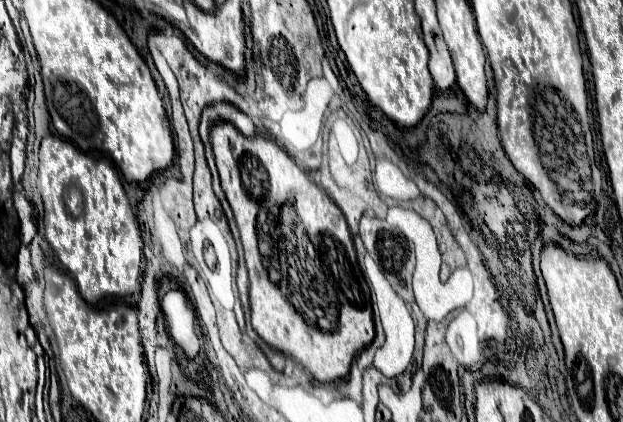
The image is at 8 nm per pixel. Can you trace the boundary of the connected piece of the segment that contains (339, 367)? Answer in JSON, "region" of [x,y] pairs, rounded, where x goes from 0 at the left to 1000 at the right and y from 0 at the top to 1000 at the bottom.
{"region":[[[388,538],[388,543],[392,543],[392,552],[385,552],[388,557],[385,566],[392,581],[392,614],[395,614],[395,633],[398,633],[398,652],[401,652],[401,723],[404,723],[408,784],[433,822],[453,832],[456,841],[465,841],[482,865],[488,865],[510,903],[523,908],[523,903],[539,903],[539,898],[555,893],[562,884],[562,865],[565,865],[575,827],[581,832],[600,803],[597,761],[594,761],[594,780],[591,780],[591,761],[587,765],[581,765],[578,756],[565,761],[562,756],[565,737],[549,732],[546,765],[536,784],[517,784],[510,775],[498,775],[485,756],[485,746],[478,746],[472,723],[453,699],[449,680],[443,671],[437,671],[433,656],[427,652],[427,637],[421,628],[421,604],[414,600],[414,566],[408,562],[408,538]]]}

